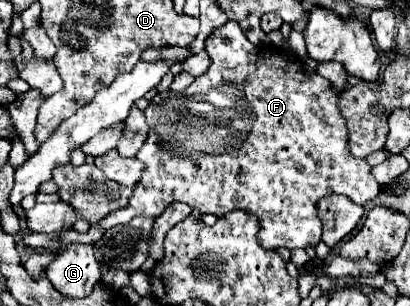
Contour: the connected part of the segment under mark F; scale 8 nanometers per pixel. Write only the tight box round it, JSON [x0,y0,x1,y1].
[98,21,380,249]

